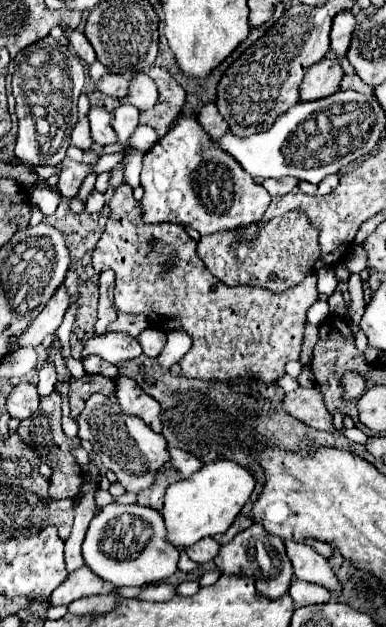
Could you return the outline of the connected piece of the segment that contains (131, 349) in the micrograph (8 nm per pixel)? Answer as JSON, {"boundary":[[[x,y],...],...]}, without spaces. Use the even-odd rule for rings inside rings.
{"boundary":[[[105,333],[105,335],[95,335],[85,341],[81,359],[89,355],[99,355],[101,359],[109,363],[121,363],[121,361],[135,359],[141,353],[143,353],[141,343],[135,337],[121,335],[121,333]]]}

